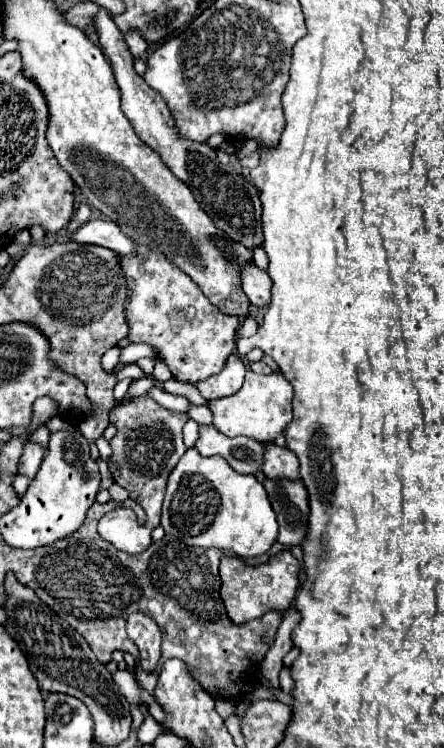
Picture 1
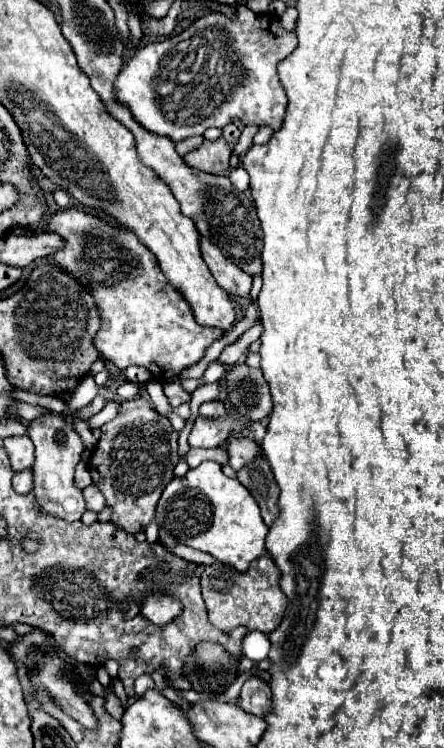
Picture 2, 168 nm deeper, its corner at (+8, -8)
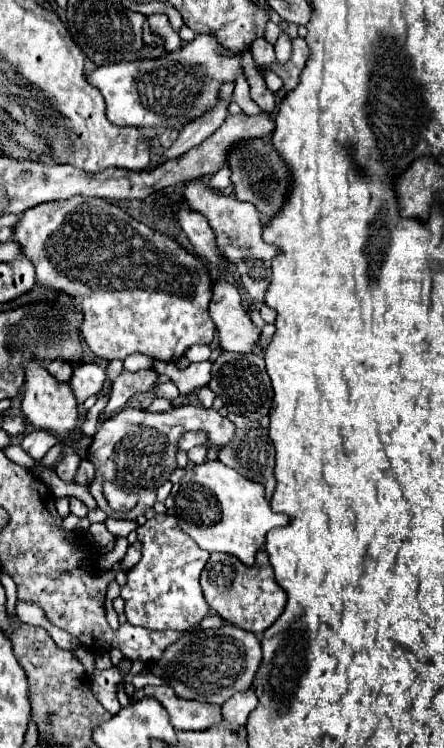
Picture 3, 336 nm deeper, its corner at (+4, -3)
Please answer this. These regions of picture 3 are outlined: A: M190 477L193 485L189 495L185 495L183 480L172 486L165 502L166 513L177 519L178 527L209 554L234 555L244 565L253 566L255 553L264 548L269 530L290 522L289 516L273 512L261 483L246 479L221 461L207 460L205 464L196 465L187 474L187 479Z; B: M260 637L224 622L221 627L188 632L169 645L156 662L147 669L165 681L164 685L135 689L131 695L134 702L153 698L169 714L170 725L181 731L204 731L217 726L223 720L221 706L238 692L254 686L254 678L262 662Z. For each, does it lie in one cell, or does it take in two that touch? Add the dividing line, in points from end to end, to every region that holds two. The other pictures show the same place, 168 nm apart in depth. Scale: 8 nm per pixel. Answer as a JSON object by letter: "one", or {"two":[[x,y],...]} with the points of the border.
{"A":"one","B":{"two":[[165,684],[172,689],[178,698],[209,702],[220,706]]}}

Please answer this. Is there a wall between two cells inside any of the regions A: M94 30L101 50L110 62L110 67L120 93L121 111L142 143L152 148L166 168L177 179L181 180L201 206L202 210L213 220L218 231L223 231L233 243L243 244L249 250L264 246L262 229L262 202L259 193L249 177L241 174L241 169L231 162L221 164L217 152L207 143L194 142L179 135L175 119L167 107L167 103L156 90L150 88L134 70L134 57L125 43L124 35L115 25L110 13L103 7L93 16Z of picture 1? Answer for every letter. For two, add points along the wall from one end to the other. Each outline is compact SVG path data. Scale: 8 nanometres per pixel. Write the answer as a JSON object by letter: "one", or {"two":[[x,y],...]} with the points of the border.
{"A":"one"}

